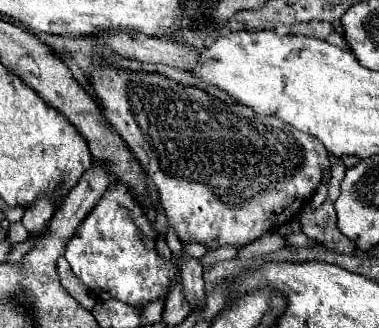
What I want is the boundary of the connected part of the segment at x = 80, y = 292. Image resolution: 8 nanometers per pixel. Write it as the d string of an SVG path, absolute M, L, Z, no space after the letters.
M64 256L58 260L58 274L60 274L60 282L62 282L64 290L66 290L72 298L76 298L86 310L92 310L94 304L96 304L96 298L94 298L94 296L90 294L90 290L74 276L74 272L72 272L72 268L68 266L68 262L66 262Z

